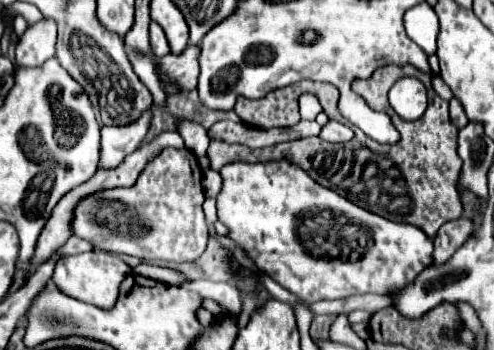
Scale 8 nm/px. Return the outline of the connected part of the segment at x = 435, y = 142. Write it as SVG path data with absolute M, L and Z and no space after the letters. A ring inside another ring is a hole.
M387 64L377 68L369 78L357 78L351 84L353 92L357 92L373 110L387 112L393 118L395 128L401 134L401 142L377 148L377 150L343 150L345 144L329 144L319 136L299 138L293 142L277 144L273 148L273 156L245 156L245 152L229 152L229 144L211 142L207 156L211 160L213 170L221 170L221 166L231 162L269 162L269 160L289 160L303 168L315 182L337 192L339 196L355 202L361 208L367 208L387 220L415 224L427 232L427 236L437 234L439 226L451 220L457 220L463 214L463 206L457 194L457 178L461 160L457 154L457 126L451 122L449 104L443 104L431 86L431 74L423 74L415 66L395 66ZM403 76L419 78L429 94L431 108L415 120L407 122L399 118L387 102L389 88ZM367 166L373 166L373 176L367 174Z

